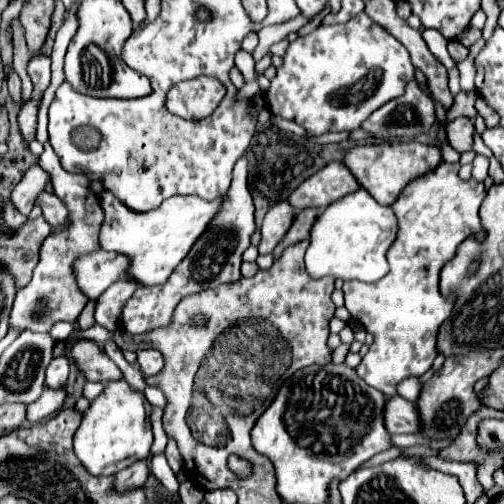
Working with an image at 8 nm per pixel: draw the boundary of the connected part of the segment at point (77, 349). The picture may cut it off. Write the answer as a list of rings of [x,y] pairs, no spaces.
[[[74,339],[70,358],[82,372],[82,376],[90,382],[108,382],[108,380],[120,380],[122,372],[120,368],[108,358],[108,354],[92,340]]]

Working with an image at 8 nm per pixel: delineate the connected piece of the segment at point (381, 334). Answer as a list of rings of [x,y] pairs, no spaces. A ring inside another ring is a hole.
[[[440,164],[434,172],[410,182],[396,204],[398,238],[388,250],[390,272],[374,282],[344,282],[344,298],[350,316],[374,336],[368,354],[356,366],[356,374],[372,388],[386,396],[396,394],[396,386],[404,378],[422,376],[436,358],[436,336],[440,324],[452,312],[452,298],[444,298],[438,290],[442,266],[454,258],[464,238],[476,234],[480,238],[482,224],[478,208],[486,198],[486,188],[478,180],[460,180],[460,164]]]

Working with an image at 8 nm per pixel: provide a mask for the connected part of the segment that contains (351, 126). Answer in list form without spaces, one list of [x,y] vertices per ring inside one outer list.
[[[366,14],[354,16],[344,24],[318,26],[312,34],[300,36],[290,42],[286,54],[282,56],[282,66],[266,92],[268,110],[274,116],[292,120],[300,124],[306,132],[320,136],[326,132],[352,132],[382,104],[404,94],[404,86],[414,78],[414,66],[410,62],[408,50],[384,28],[380,28]]]

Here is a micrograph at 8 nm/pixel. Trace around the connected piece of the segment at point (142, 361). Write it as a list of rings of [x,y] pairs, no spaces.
[[[142,348],[136,354],[138,354],[138,364],[140,364],[140,368],[142,368],[146,378],[156,376],[156,374],[162,372],[164,356],[162,356],[160,350],[156,350],[156,348]]]

